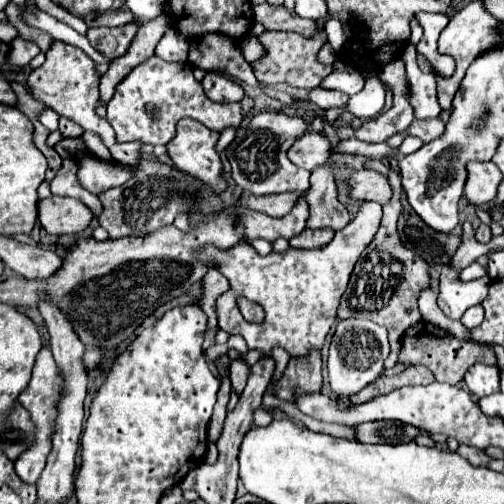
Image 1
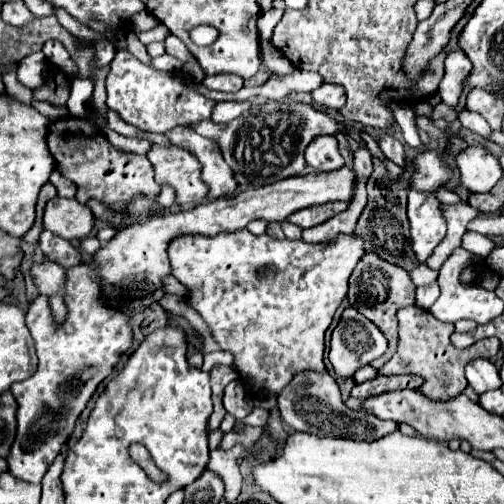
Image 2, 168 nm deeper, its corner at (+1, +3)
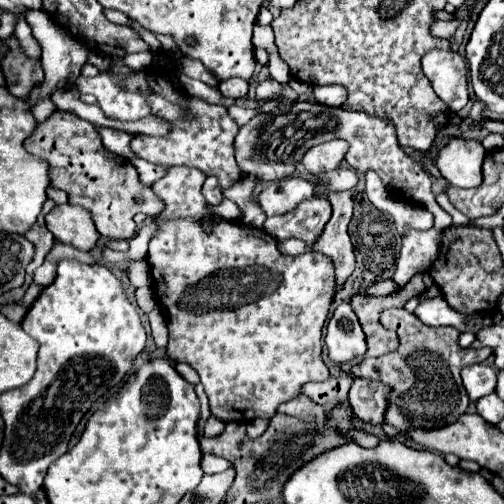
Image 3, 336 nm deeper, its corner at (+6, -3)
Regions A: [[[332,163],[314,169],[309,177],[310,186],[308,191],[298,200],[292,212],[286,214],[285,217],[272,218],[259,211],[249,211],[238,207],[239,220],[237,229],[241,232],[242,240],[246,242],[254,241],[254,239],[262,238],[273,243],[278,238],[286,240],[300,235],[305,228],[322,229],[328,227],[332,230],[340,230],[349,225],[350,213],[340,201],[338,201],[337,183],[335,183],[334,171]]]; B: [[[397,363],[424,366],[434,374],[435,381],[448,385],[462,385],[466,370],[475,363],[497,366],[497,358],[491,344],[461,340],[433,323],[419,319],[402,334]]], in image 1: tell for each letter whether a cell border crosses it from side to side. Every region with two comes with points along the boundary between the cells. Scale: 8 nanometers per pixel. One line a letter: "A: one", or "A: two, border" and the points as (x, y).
A: two, border (302, 196), (308, 210), (305, 221), (306, 227)
B: one

